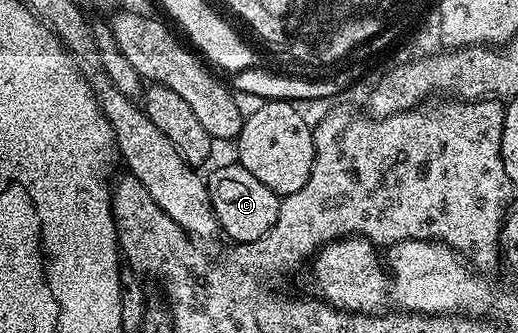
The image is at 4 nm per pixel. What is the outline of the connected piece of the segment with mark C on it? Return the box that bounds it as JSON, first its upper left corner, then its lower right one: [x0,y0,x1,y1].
[205,163,280,243]

